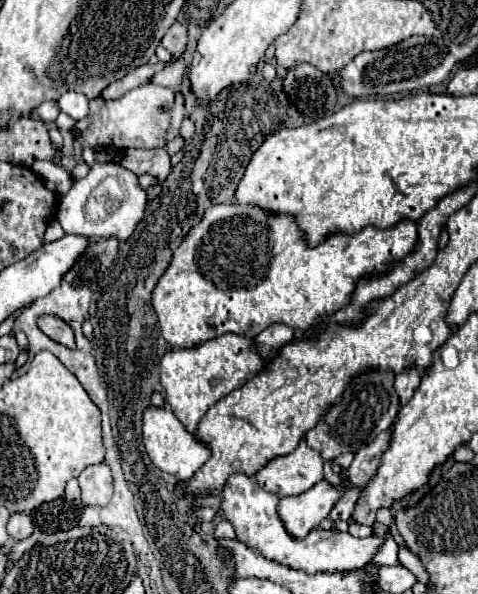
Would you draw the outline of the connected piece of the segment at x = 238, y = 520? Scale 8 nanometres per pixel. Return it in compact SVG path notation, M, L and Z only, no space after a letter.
M234 473L228 477L226 485L220 491L220 499L222 503L218 513L234 525L234 533L238 541L242 541L244 545L258 551L270 561L276 561L290 569L306 571L310 575L360 569L372 561L374 553L378 551L378 545L382 545L380 537L370 535L364 539L356 539L350 533L342 533L336 529L328 529L328 531L314 529L304 539L292 537L278 515L280 497L276 493L264 491L252 477L242 473Z

